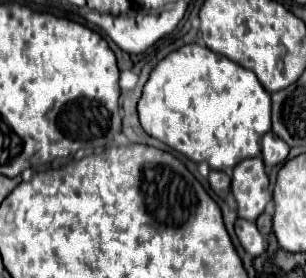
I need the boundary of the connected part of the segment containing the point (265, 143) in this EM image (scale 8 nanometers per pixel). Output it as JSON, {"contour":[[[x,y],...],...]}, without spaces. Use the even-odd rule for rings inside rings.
{"contour":[[[267,132],[261,140],[261,156],[263,156],[263,162],[265,166],[277,166],[277,164],[283,164],[287,160],[287,154],[289,154],[289,146],[277,138],[273,132]]]}

